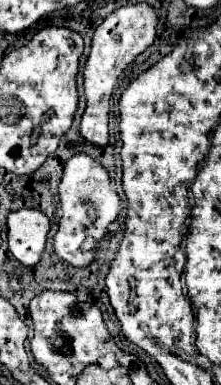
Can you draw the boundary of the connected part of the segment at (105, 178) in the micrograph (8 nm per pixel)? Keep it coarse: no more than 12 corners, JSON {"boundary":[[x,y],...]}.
{"boundary":[[87,153],[65,163],[55,253],[73,267],[117,219],[109,171]]}

